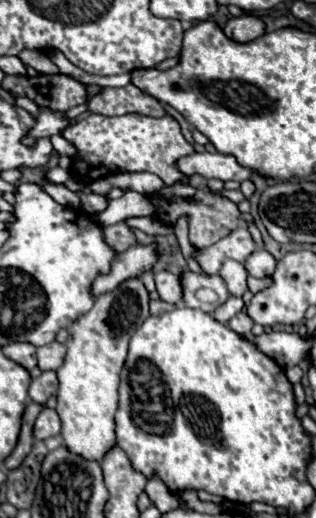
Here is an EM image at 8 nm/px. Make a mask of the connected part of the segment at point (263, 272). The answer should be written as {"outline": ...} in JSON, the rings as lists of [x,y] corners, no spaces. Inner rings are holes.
{"outline":[[[254,250],[252,256],[248,256],[248,260],[244,262],[246,266],[246,272],[254,278],[266,278],[274,272],[276,268],[276,260],[270,252],[266,250]]]}

